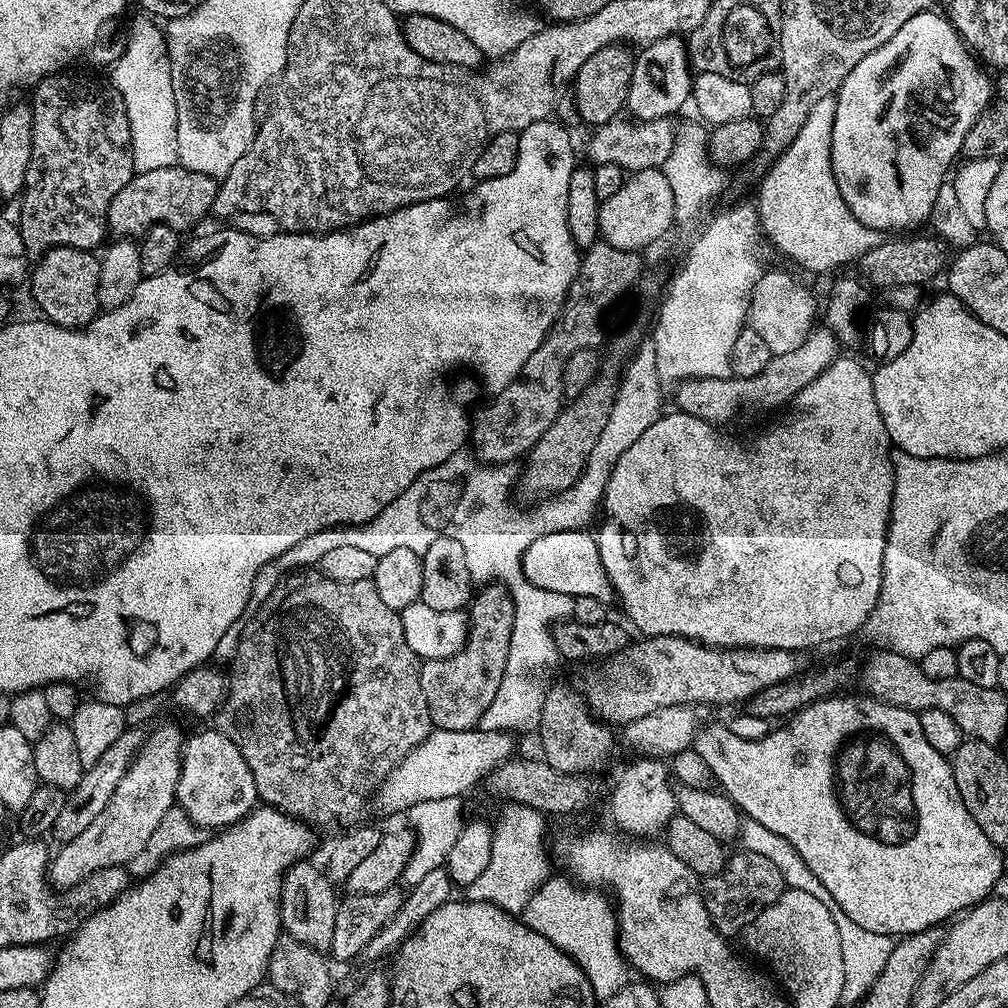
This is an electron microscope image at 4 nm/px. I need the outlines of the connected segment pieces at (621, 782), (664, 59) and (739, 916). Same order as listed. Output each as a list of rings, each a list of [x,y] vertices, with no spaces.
[[[636,758],[617,778],[616,785],[612,788],[612,797],[608,800],[608,808],[612,811],[613,822],[617,824],[615,827],[625,837],[657,837],[678,812],[669,765],[660,758]]]
[[[680,36],[658,38],[652,44],[643,45],[639,49],[634,62],[634,74],[630,78],[630,94],[628,95],[627,111],[638,120],[662,120],[675,117],[675,112],[685,103],[689,103],[692,94],[694,69],[688,58],[685,41]]]
[[[743,850],[737,856],[729,855],[724,862],[724,869],[718,874],[707,877],[703,881],[704,905],[710,914],[710,922],[725,938],[743,933],[752,917],[757,916],[766,906],[770,906],[786,890],[786,882],[782,878],[780,865],[762,858],[762,854],[754,854]]]

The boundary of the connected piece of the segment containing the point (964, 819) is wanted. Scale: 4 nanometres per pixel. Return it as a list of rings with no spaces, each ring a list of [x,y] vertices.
[[[833,694],[807,704],[801,712],[785,723],[788,724],[785,728],[776,728],[773,732],[772,729],[765,731],[764,736],[756,740],[735,736],[727,723],[705,723],[697,728],[690,746],[706,761],[706,766],[710,766],[713,781],[747,819],[758,822],[766,826],[766,830],[772,830],[774,834],[786,838],[786,842],[790,842],[790,846],[794,846],[794,850],[802,854],[805,869],[828,891],[827,899],[835,907],[843,910],[850,922],[867,932],[886,934],[893,938],[903,938],[927,928],[943,925],[943,920],[951,921],[957,914],[967,912],[969,908],[993,895],[992,887],[999,882],[1000,871],[1004,868],[1003,862],[1000,861],[1001,849],[992,844],[990,838],[982,834],[978,822],[970,818],[970,810],[966,810],[962,794],[958,794],[958,786],[954,786],[949,757],[943,756],[938,750],[934,750],[934,746],[930,746],[930,742],[926,742],[917,713],[890,706],[882,700],[873,700],[867,694],[844,695]]]

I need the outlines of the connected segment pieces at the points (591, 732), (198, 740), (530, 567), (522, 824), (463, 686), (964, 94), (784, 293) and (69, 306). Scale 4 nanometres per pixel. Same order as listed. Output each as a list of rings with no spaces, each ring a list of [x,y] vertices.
[[[556,684],[544,693],[540,724],[540,748],[544,763],[554,770],[569,774],[588,774],[592,768],[600,768],[604,759],[612,752],[612,732],[609,725],[596,719],[585,697],[572,688],[563,688]]]
[[[218,730],[189,735],[182,749],[176,804],[192,819],[197,829],[223,830],[244,819],[257,807],[254,774],[242,758],[242,750]]]
[[[562,530],[544,534],[526,546],[522,558],[525,580],[538,590],[554,590],[554,594],[566,594],[573,598],[598,598],[598,602],[611,605],[617,599],[606,566],[602,566],[602,554],[596,545],[595,535],[588,530]]]
[[[510,804],[493,827],[490,864],[466,886],[466,900],[486,901],[512,915],[523,913],[531,896],[551,875],[550,860],[546,854],[547,819],[544,814],[524,805]]]
[[[495,582],[483,585],[473,595],[467,609],[468,641],[464,648],[450,658],[425,660],[420,665],[422,694],[426,694],[426,706],[436,728],[442,730],[470,730],[488,716],[490,702],[502,686],[502,674],[506,674],[506,662],[510,654],[510,634],[514,630],[516,615],[512,597],[507,588]]]
[[[922,12],[914,14],[914,18],[910,18],[910,22],[906,26],[902,26],[902,30],[898,30],[898,34],[894,34],[894,38],[890,38],[890,42],[882,42],[882,46],[878,46],[878,50],[866,54],[866,58],[862,58],[862,62],[858,62],[858,66],[854,66],[854,70],[850,70],[850,74],[846,74],[840,91],[835,95],[836,109],[834,110],[834,130],[832,131],[834,178],[838,182],[838,190],[844,193],[846,206],[850,206],[850,214],[854,218],[858,218],[858,222],[862,222],[867,228],[875,228],[880,234],[884,234],[884,232],[890,232],[886,234],[904,234],[909,231],[907,228],[916,228],[923,220],[925,223],[931,217],[934,202],[938,198],[938,190],[949,179],[950,173],[962,153],[962,142],[966,138],[966,134],[970,134],[970,126],[976,124],[981,114],[986,111],[994,99],[993,77],[991,75],[988,77],[983,72],[985,69],[982,67],[981,61],[973,55],[968,45],[957,37],[956,28],[949,22],[948,17],[943,14],[932,15]]]
[[[765,270],[752,291],[746,320],[758,338],[766,342],[773,356],[790,354],[790,350],[798,350],[798,346],[802,346],[804,339],[812,333],[818,320],[818,304],[816,308],[811,290],[790,273]]]
[[[51,248],[35,261],[30,280],[31,276],[32,296],[44,311],[41,312],[43,319],[51,324],[63,328],[84,328],[101,311],[98,302],[100,262],[89,249]]]

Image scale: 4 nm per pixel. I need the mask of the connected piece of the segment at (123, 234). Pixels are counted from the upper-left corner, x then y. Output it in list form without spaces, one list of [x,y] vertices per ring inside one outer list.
[[[179,166],[162,170],[137,172],[110,202],[108,230],[116,238],[140,238],[155,224],[165,224],[177,230],[192,228],[212,211],[217,181],[206,174]]]

